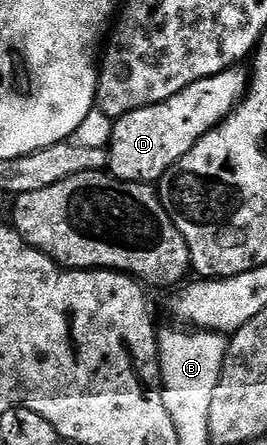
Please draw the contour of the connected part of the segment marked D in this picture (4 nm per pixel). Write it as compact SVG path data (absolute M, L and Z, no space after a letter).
M234 66L226 72L203 78L191 86L187 86L179 94L167 98L161 104L152 104L146 108L137 108L126 116L116 117L113 133L107 137L108 171L116 180L124 180L127 184L156 185L161 177L178 164L202 138L216 128L222 120L226 120L239 101L246 95L251 84L251 76L244 67Z

